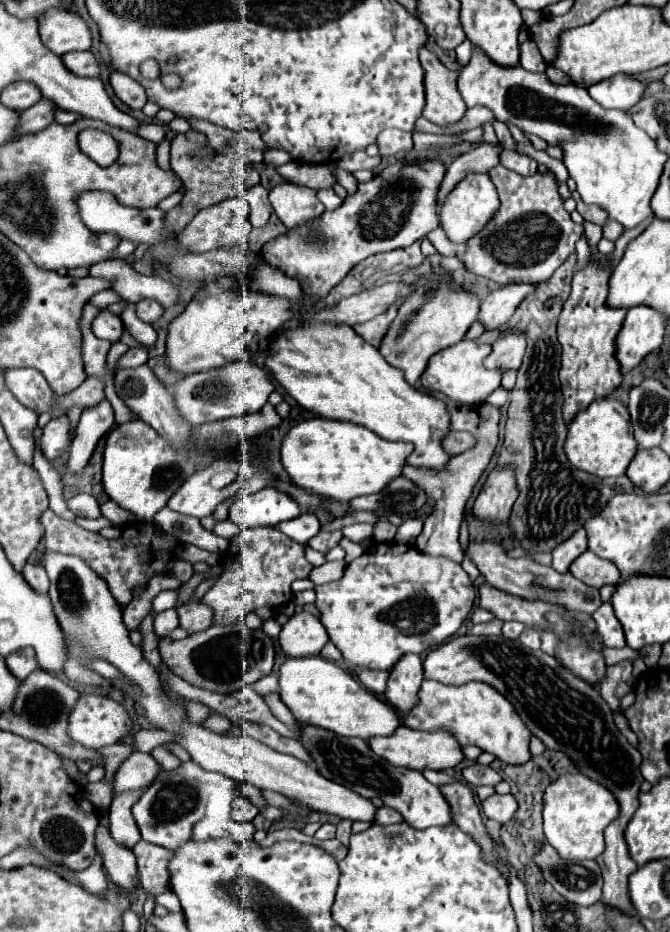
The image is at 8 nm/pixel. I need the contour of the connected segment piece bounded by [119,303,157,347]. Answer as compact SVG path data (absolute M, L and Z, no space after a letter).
M127 303L125 309L121 311L121 321L125 325L125 329L145 347L153 347L155 341L157 341L157 333L151 325L143 323L139 317L135 317L135 305L133 303Z

